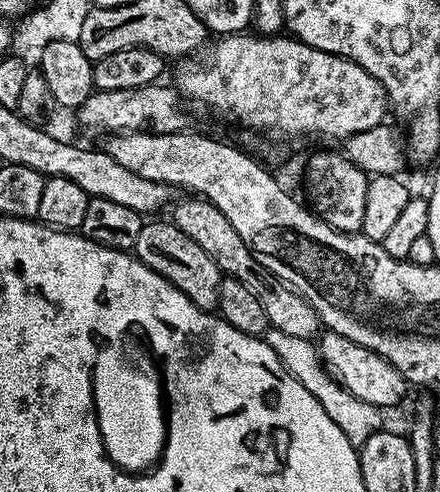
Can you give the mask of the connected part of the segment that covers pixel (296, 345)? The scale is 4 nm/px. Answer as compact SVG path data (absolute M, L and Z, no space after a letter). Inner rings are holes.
M271 328L266 330L264 339L268 347L276 351L286 370L297 381L304 383L304 387L308 387L312 395L316 395L316 403L320 403L320 407L328 411L328 419L332 419L332 423L336 423L336 427L344 431L344 439L348 439L348 443L361 447L365 441L372 439L372 435L376 435L382 429L382 410L372 403L364 403L364 399L352 395L340 382L331 377L329 369L322 363L322 355L313 340L296 339L296 335L288 335L284 331Z

